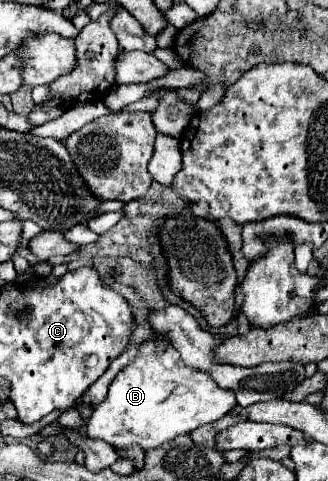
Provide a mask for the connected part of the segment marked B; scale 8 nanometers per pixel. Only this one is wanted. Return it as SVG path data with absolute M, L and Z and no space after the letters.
M144 342L140 354L112 380L108 396L98 404L88 420L88 436L104 440L118 450L140 446L144 452L162 446L176 436L190 434L198 426L210 424L226 416L236 404L232 390L222 390L218 384L196 368L190 368L178 356L178 350L168 348L162 356L154 354L154 344Z

